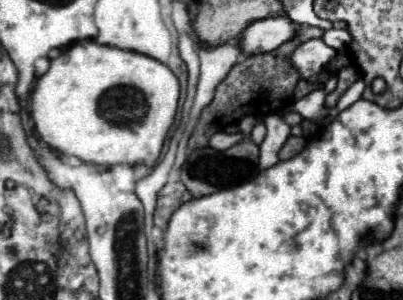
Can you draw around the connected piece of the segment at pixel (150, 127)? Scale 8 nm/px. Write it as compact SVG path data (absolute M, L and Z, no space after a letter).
M81 40L51 60L51 68L37 78L31 98L31 114L37 132L41 140L53 146L53 150L59 154L77 156L83 162L91 162L101 168L111 168L117 164L153 166L177 114L179 80L163 62L155 58L103 46L95 40Z

